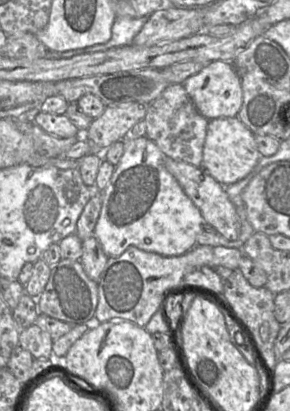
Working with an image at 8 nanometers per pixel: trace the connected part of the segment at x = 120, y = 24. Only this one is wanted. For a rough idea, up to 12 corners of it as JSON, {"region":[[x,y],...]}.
{"region":[[117,16],[107,43],[53,54],[72,58],[132,45],[146,17]]}

